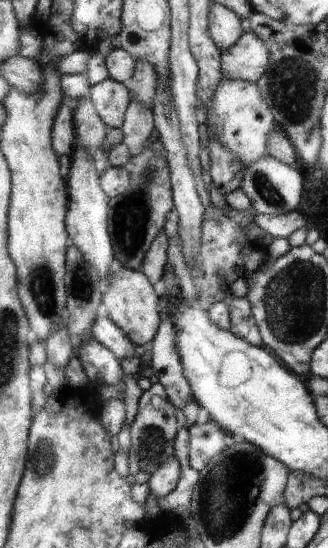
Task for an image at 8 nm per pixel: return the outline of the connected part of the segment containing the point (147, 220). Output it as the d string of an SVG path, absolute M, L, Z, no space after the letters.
M152 147L145 148L140 154L133 156L132 160L132 192L116 196L108 202L108 234L118 264L140 271L142 260L158 232L164 229L166 216L174 208L174 203L165 153L159 153Z

